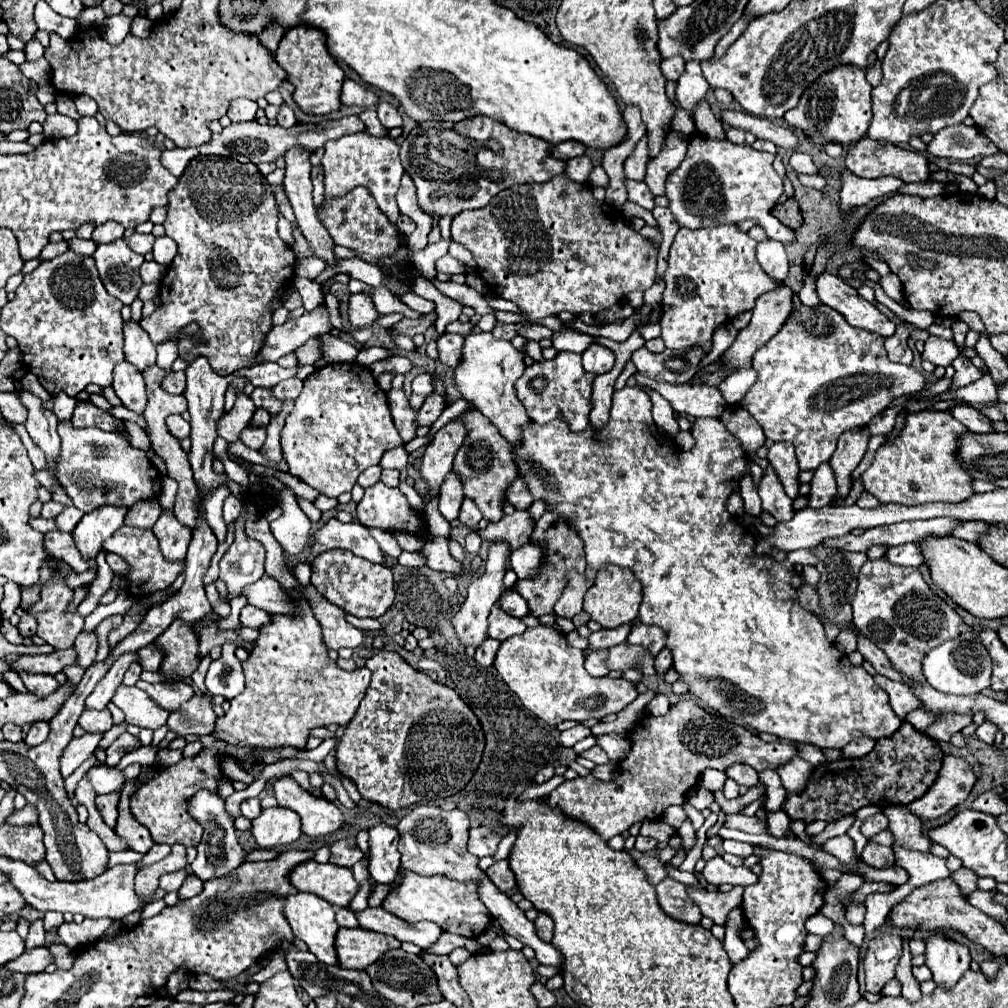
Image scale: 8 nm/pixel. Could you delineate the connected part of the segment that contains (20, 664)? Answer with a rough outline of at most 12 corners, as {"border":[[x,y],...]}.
{"border":[[75,650],[21,654],[13,672],[57,674],[75,664]]}

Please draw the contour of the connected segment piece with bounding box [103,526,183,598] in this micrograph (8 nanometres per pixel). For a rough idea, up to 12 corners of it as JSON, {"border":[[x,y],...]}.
{"border":[[121,526],[103,544],[131,566],[135,598],[183,572],[167,564],[151,530]]}

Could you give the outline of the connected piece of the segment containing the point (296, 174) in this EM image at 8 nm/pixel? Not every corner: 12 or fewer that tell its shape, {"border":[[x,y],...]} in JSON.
{"border":[[309,152],[285,156],[285,192],[313,256],[337,264],[311,198]]}

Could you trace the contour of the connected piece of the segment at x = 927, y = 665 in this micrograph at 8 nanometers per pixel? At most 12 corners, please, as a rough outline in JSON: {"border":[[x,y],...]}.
{"border":[[973,632],[923,658],[927,682],[943,694],[989,688],[991,656]]}

